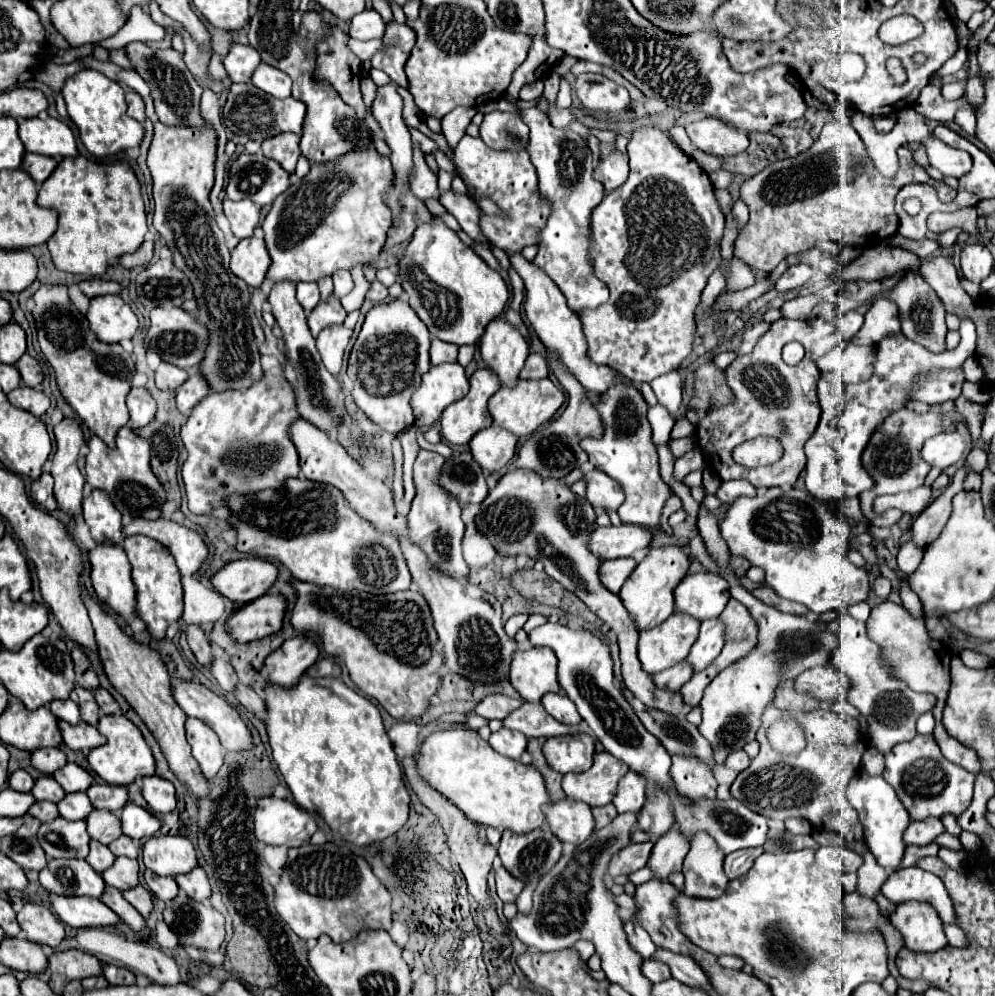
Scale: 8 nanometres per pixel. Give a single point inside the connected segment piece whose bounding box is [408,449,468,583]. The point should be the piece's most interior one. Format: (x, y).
(434, 524)

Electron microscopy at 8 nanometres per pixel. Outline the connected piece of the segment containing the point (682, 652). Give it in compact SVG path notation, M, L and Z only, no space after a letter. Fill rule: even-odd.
M672 613L664 623L660 623L660 627L640 631L638 657L644 671L654 675L686 659L692 643L696 641L698 629L700 623L696 623L696 619Z

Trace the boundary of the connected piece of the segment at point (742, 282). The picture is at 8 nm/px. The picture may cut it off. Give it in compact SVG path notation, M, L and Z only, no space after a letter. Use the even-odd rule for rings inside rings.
M732 259L730 267L728 267L728 287L726 291L738 291L738 289L744 289L744 287L750 287L754 285L754 273L752 269L742 263L740 259Z

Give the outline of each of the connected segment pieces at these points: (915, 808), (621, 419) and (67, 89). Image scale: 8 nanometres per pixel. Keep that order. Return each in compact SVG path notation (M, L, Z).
M916 735L912 741L896 745L890 753L884 755L884 761L886 767L882 777L894 787L898 799L904 803L912 821L922 821L926 817L940 819L946 813L960 815L968 809L976 775L962 769L960 765L948 763L948 759L940 755L940 747L936 747L932 735Z
M612 371L616 373L616 385L602 393L600 399L594 403L594 409L600 413L604 433L602 437L586 437L580 445L588 453L590 463L616 479L624 489L626 501L618 509L622 523L634 523L652 529L658 527L660 511L672 491L658 473L658 453L652 441L652 427L646 419L648 403L620 371Z
M84 69L74 77L68 77L62 87L62 97L66 101L66 111L70 119L80 131L84 147L92 155L106 157L124 151L126 147L140 145L144 137L144 127L126 115L124 89L118 83L112 83L112 79L108 79L106 75L100 75L100 71Z

